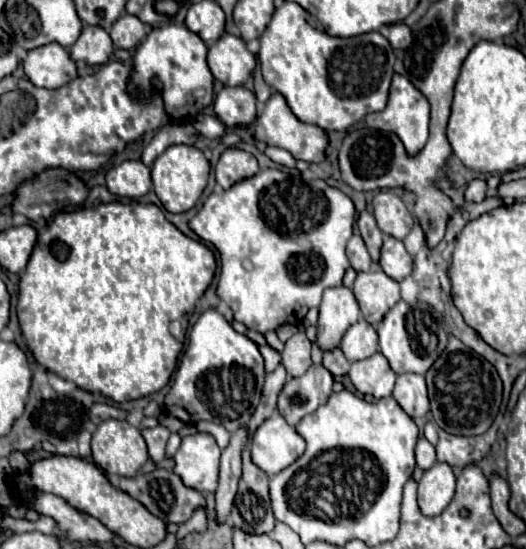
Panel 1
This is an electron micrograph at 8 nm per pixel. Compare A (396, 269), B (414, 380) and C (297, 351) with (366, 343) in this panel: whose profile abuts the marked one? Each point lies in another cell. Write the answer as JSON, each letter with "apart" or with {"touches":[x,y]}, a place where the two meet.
{"A":"apart","B":"apart","C":"apart"}

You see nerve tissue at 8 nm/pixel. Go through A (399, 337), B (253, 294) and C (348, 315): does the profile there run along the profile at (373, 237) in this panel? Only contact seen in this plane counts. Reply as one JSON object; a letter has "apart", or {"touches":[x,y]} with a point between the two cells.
{"A":"apart","B":{"touches":[355,220]},"C":"apart"}

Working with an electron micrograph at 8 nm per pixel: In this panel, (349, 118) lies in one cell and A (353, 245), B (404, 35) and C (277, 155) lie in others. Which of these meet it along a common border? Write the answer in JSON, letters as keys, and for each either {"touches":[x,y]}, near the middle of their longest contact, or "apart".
{"A":"apart","B":{"touches":[390,43]},"C":"apart"}

